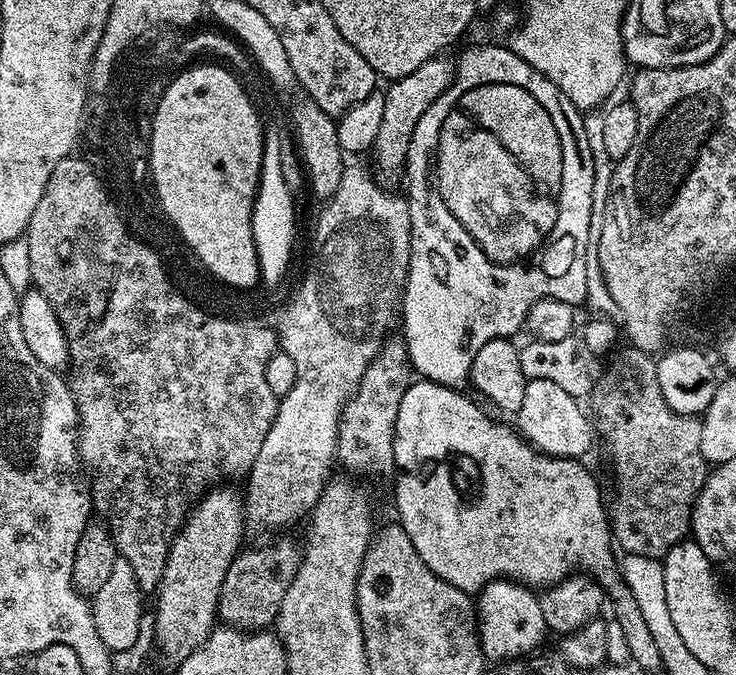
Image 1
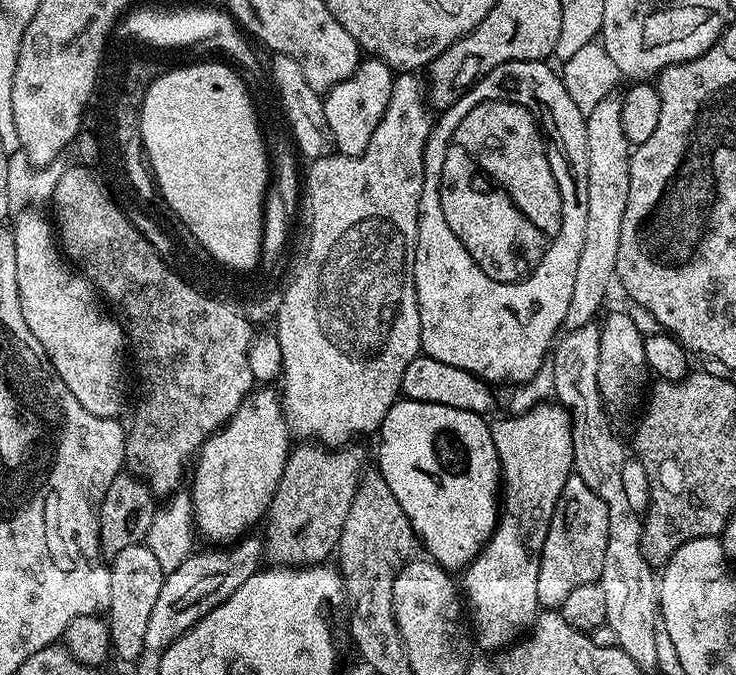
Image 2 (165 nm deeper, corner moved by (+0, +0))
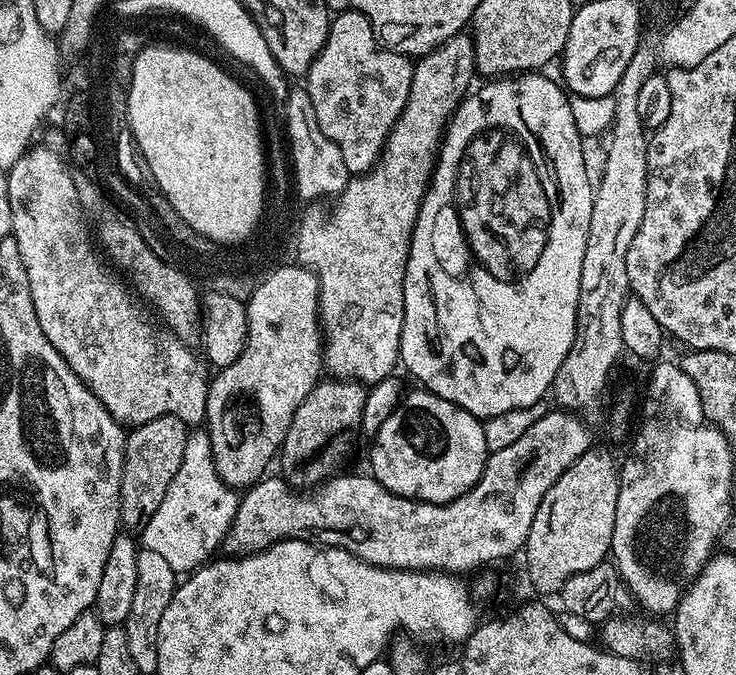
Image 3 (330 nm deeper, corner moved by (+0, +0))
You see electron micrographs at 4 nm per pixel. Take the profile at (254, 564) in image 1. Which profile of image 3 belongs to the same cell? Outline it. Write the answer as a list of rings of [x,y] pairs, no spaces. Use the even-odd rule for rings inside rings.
[[[324,378],[302,398],[302,406],[294,410],[290,430],[278,453],[279,471],[297,490],[312,490],[323,485],[337,471],[340,459],[351,442],[352,428],[360,428],[366,406],[368,388],[351,378]]]

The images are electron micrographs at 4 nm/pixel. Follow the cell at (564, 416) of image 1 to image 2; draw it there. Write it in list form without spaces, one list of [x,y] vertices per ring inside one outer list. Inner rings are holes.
[[[539,402],[524,413],[506,416],[505,420],[493,419],[490,424],[494,450],[500,459],[503,512],[491,540],[462,572],[462,592],[476,627],[474,644],[480,650],[499,650],[511,645],[535,624],[541,611],[538,570],[542,546],[562,486],[566,486],[574,472],[572,418],[563,404]]]

